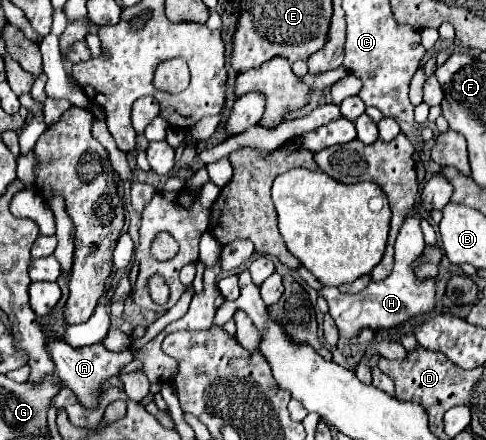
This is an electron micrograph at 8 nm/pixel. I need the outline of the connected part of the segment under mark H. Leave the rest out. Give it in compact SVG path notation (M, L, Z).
M412 209L410 217L404 221L396 243L394 243L394 267L392 273L384 281L370 281L366 291L360 291L356 295L340 293L336 287L324 287L320 295L328 301L330 315L338 325L338 333L346 335L348 339L356 339L364 327L372 331L392 329L402 325L404 321L426 315L434 311L436 307L436 279L426 277L418 279L412 270L412 263L421 256L425 243L420 229L421 215Z

